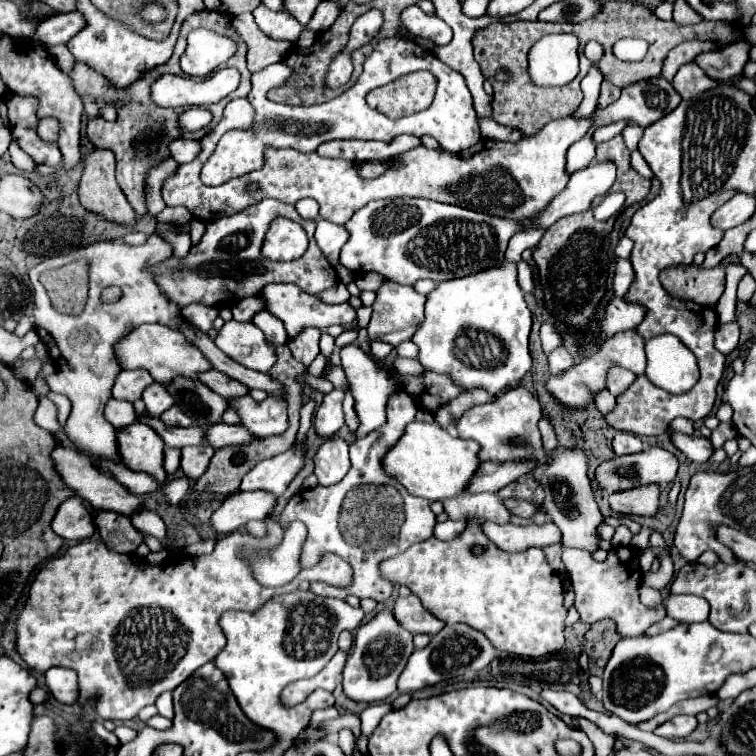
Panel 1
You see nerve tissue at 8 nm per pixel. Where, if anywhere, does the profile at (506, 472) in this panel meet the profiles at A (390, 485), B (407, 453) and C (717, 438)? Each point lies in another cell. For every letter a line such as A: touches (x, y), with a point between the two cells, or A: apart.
A: apart
B: touches (473, 476)
C: apart

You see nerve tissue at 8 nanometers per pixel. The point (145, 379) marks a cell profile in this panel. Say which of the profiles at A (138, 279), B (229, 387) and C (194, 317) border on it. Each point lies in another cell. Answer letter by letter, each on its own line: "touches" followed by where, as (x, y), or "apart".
A: touches (114, 382)
B: apart
C: apart

